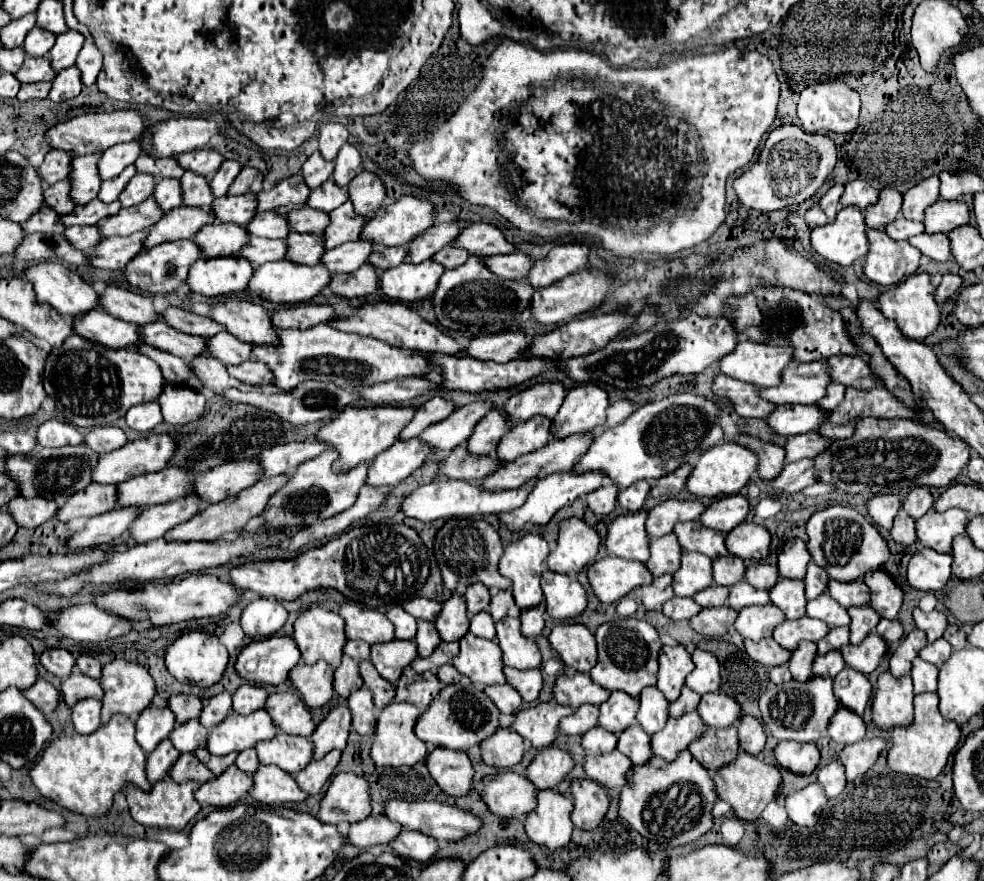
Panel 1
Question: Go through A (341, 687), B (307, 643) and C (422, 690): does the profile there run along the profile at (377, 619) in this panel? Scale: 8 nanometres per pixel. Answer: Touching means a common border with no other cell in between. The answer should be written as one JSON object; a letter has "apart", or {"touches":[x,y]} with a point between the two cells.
{"A":"apart","B":{"touches":[344,626]},"C":"apart"}

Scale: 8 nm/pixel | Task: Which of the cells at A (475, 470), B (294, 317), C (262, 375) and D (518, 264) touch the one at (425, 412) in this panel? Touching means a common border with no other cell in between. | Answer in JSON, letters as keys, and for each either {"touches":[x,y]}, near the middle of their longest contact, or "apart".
{"A":"apart","B":"apart","C":"apart","D":"apart"}

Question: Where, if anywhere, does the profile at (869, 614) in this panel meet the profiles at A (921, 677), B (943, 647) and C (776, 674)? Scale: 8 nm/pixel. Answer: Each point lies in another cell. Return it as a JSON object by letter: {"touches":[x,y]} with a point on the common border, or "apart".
{"A":"apart","B":"apart","C":"apart"}

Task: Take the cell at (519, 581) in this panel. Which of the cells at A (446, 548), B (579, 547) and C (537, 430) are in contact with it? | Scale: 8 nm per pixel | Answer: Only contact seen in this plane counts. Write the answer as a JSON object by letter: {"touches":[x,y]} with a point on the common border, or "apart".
{"A":{"touches":[501,573]},"B":{"touches":[546,559]},"C":"apart"}

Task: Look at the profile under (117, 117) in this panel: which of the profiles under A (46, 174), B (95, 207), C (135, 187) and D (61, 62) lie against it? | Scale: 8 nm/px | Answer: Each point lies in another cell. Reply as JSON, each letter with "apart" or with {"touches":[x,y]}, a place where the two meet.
{"A":{"touches":[63,152]},"B":"apart","C":"apart","D":"apart"}

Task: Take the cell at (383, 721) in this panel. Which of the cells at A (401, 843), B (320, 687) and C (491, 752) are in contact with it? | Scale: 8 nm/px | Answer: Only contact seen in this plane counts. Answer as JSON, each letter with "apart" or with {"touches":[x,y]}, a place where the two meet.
{"A":"apart","B":"apart","C":"apart"}

